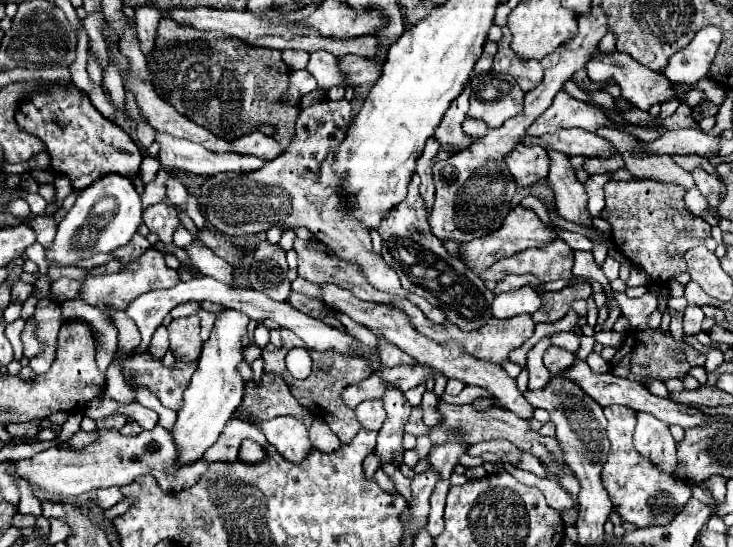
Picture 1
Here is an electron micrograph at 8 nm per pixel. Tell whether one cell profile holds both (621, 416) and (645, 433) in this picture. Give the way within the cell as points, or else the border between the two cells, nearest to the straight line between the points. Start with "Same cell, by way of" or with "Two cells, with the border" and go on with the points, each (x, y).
Two cells, with the border (637, 413), (637, 424), (633, 435), (634, 448), (636, 448), (641, 457), (648, 459), (653, 467), (660, 469), (666, 474), (673, 474)

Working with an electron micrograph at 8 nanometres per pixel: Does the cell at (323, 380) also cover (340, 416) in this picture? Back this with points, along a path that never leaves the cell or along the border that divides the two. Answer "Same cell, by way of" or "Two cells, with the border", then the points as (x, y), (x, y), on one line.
Same cell, by way of (319, 397)

